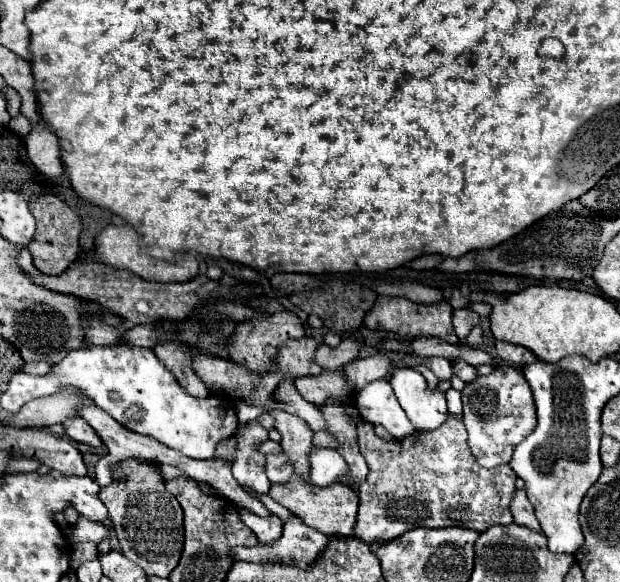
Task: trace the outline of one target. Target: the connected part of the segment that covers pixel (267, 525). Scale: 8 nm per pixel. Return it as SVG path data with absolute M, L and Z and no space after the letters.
M239 508L239 516L241 516L243 524L247 524L249 530L257 536L257 540L261 544L271 544L281 538L283 522L275 514L263 518L263 516L253 516L253 512L245 512L245 508Z

